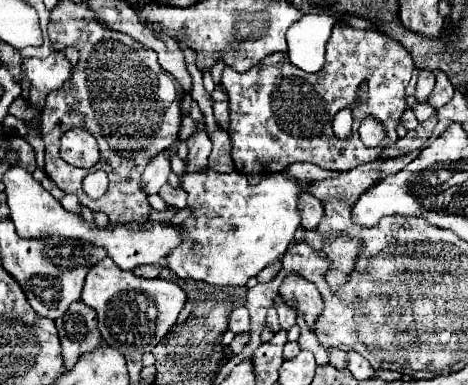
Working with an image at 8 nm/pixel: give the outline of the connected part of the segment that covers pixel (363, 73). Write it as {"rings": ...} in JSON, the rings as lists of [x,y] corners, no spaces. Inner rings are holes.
{"rings":[[[336,25],[332,29],[332,35],[326,46],[324,67],[318,73],[306,73],[292,65],[288,55],[276,53],[268,55],[268,59],[260,61],[256,67],[250,67],[244,73],[232,71],[232,67],[224,67],[222,73],[222,87],[228,93],[228,107],[230,107],[230,141],[232,141],[232,159],[236,171],[242,175],[260,175],[268,177],[274,173],[280,173],[288,169],[292,163],[314,163],[322,169],[338,169],[338,171],[350,171],[358,165],[370,163],[380,159],[382,149],[368,149],[358,135],[360,121],[366,115],[376,115],[388,129],[388,141],[396,143],[396,125],[400,115],[406,109],[404,101],[404,89],[412,77],[412,57],[410,53],[396,43],[394,39],[374,31],[374,29],[354,29],[350,25]],[[366,81],[370,83],[370,109],[354,109],[354,129],[348,141],[338,141],[332,133],[332,119],[342,107],[352,107],[356,101],[358,85]]]}

